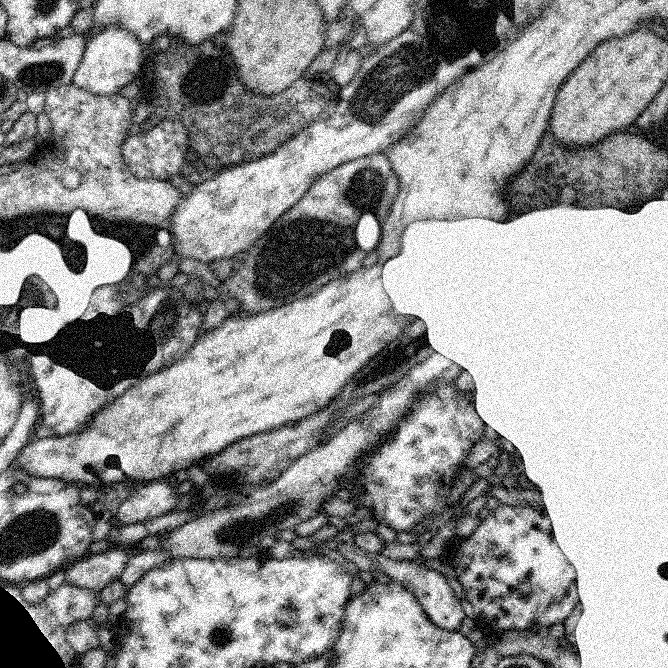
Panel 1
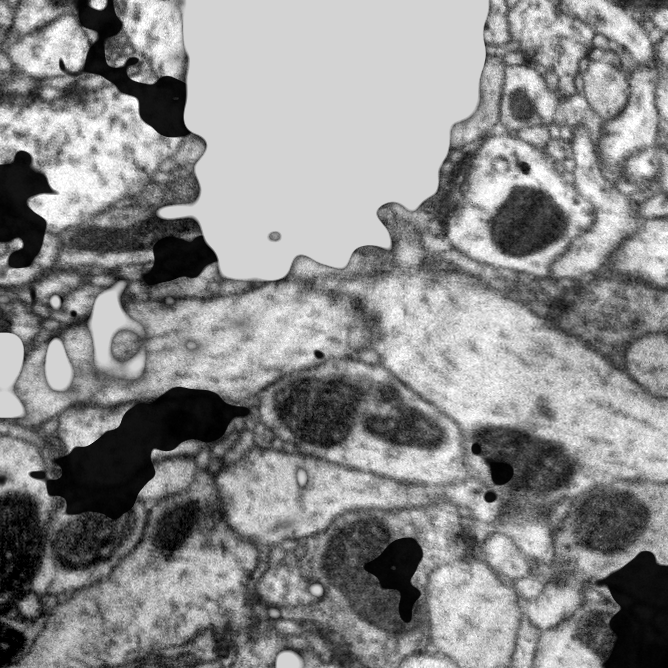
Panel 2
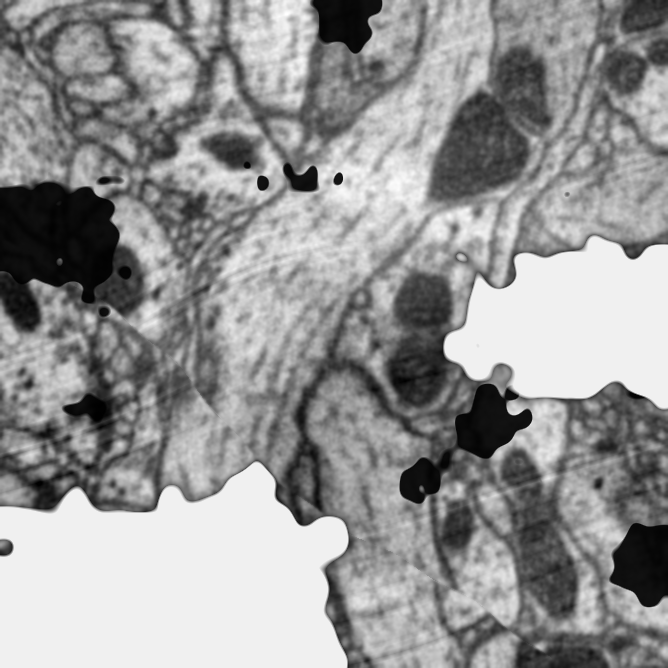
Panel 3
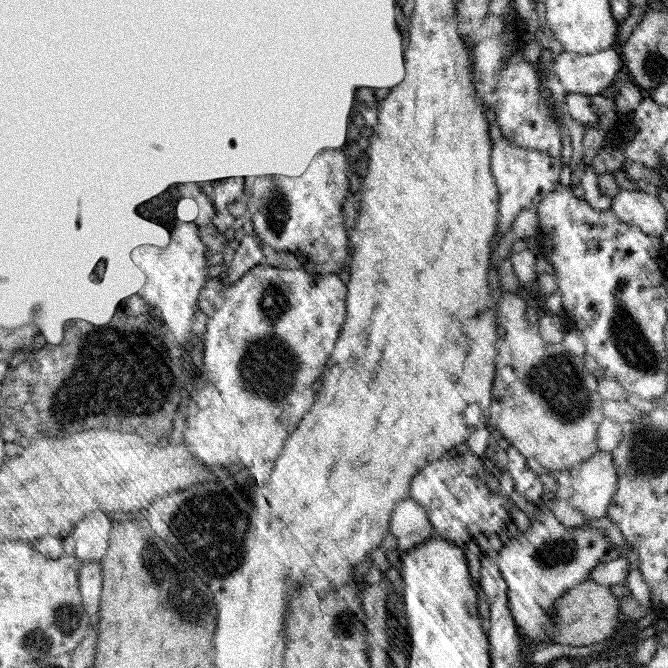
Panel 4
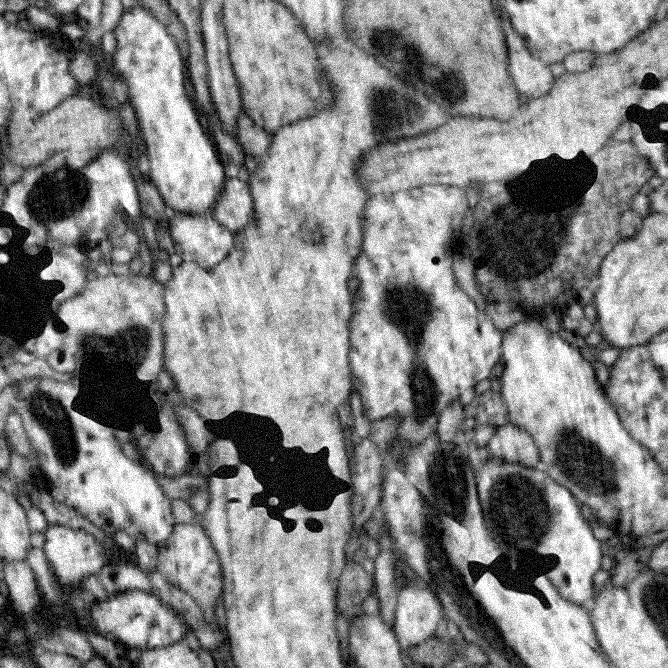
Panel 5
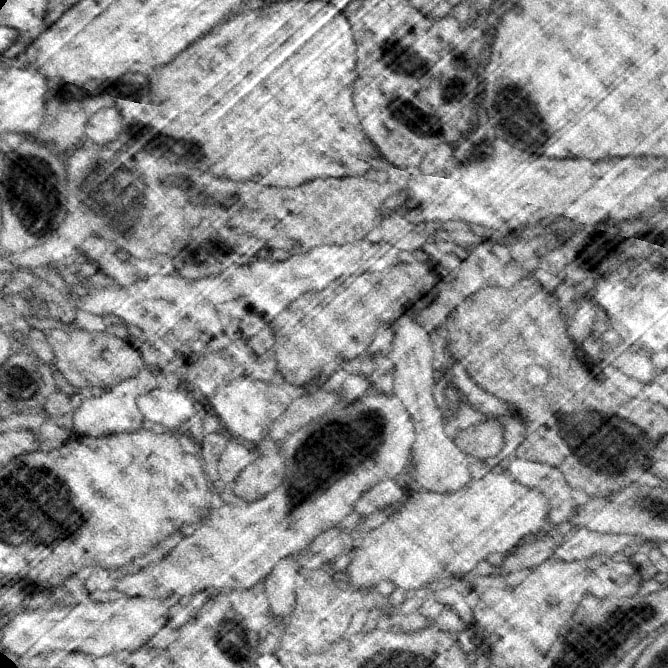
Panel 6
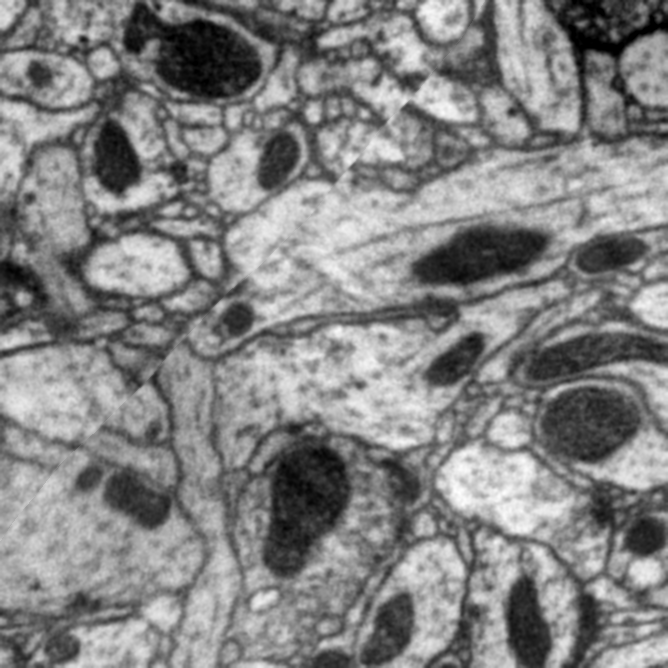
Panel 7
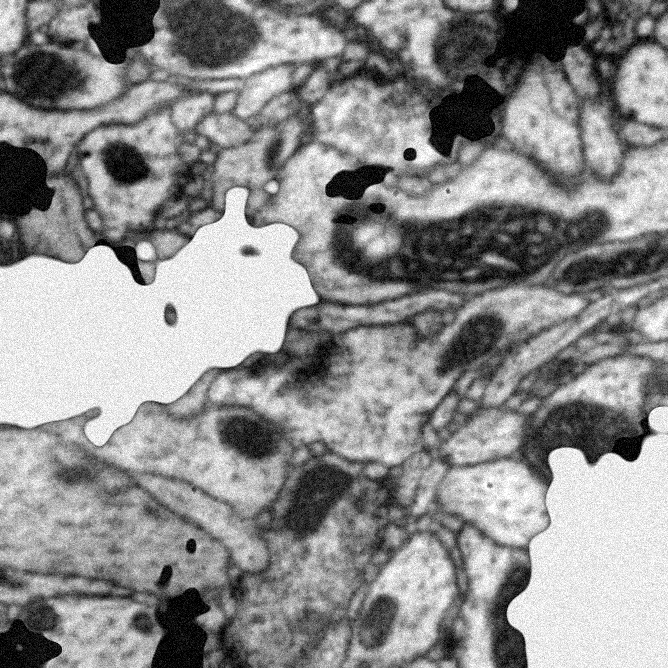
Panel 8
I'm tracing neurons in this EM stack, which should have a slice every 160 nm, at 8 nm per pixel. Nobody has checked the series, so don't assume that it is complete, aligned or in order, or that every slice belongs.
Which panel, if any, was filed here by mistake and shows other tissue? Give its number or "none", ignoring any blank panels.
6

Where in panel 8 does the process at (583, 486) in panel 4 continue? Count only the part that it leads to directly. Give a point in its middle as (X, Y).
(225, 131)

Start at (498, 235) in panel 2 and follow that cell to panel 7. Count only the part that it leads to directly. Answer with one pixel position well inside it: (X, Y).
(208, 260)

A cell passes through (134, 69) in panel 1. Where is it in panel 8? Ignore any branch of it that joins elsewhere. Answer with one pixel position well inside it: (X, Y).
(401, 618)

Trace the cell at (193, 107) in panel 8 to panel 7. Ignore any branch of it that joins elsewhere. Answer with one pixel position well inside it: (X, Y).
(202, 114)

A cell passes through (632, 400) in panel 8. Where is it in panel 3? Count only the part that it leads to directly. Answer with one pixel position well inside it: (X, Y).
(488, 577)

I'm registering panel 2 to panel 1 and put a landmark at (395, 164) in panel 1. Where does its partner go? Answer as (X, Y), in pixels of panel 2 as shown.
(475, 435)

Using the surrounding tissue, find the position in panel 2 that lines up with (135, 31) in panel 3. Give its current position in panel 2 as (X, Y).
(632, 145)

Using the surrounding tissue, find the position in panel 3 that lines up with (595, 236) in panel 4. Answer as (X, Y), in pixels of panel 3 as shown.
(57, 431)

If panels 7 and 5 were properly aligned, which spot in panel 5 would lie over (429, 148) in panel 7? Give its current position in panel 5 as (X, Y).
(188, 485)

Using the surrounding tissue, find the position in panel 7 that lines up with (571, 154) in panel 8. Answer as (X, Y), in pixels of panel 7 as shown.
(577, 147)

